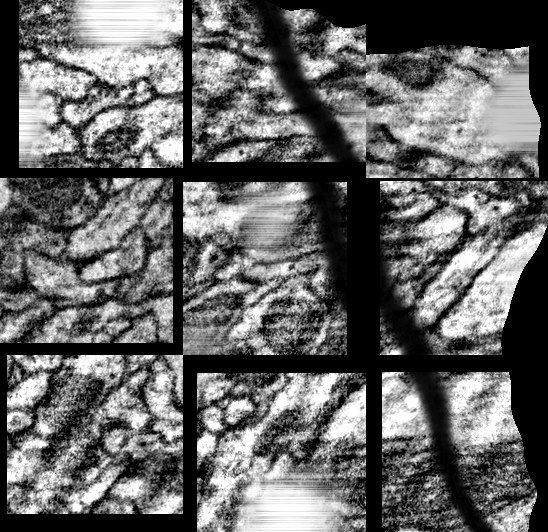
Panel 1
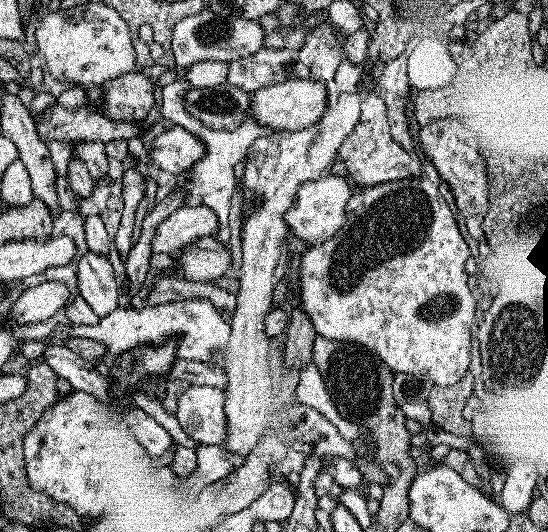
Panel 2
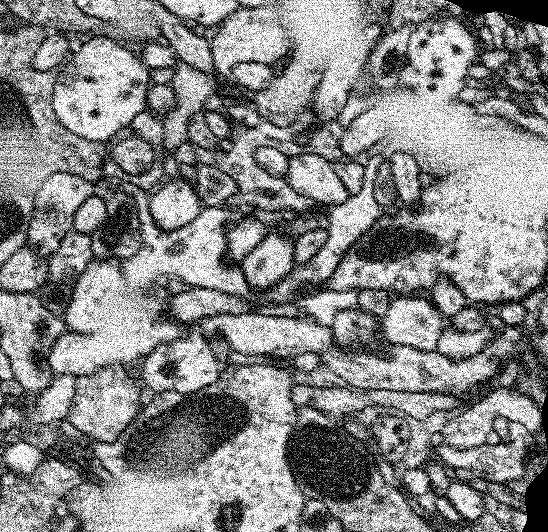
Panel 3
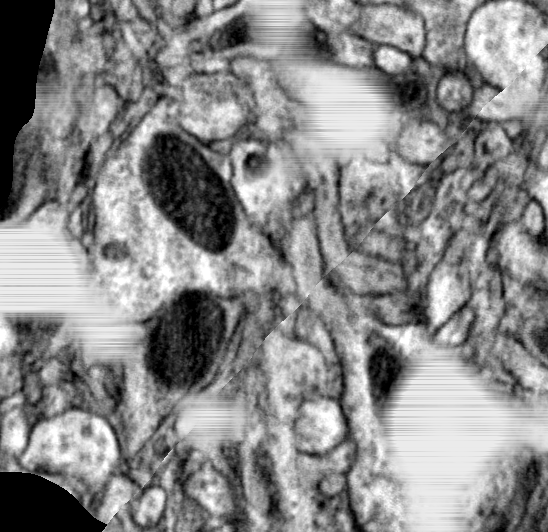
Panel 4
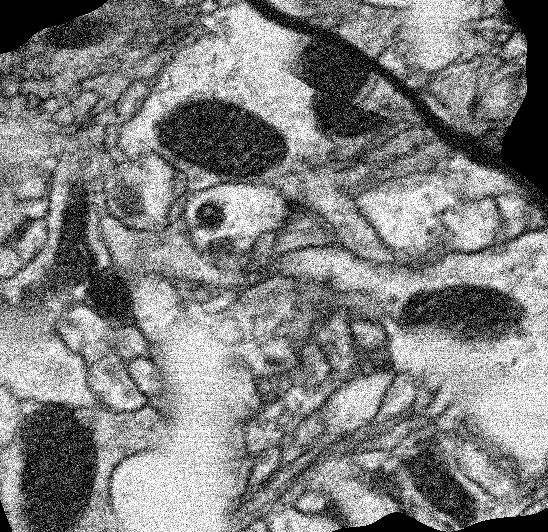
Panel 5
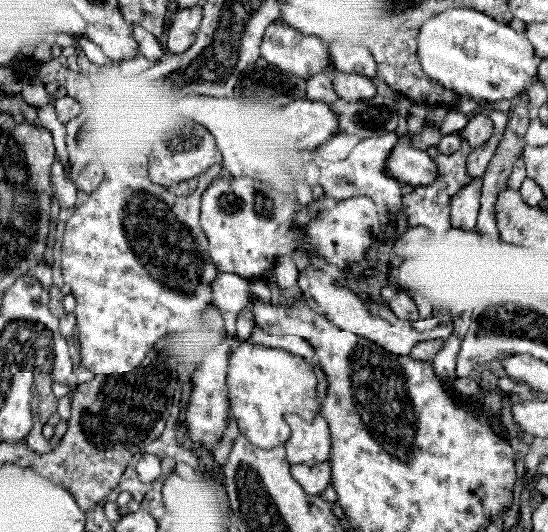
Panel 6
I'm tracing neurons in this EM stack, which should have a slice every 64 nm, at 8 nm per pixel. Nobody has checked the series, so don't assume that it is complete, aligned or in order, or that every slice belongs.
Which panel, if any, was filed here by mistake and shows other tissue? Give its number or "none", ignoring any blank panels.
1

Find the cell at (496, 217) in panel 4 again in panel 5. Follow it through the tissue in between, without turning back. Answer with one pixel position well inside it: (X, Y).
(296, 487)

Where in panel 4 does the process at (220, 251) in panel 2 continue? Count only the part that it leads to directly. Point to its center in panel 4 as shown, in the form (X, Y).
(367, 276)

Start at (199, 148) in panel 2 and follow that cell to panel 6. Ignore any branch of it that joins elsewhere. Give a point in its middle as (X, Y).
(405, 165)

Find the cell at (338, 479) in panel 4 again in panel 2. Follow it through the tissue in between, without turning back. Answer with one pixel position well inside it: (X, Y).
(185, 460)

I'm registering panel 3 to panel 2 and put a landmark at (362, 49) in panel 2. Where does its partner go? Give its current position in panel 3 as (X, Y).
(29, 393)

